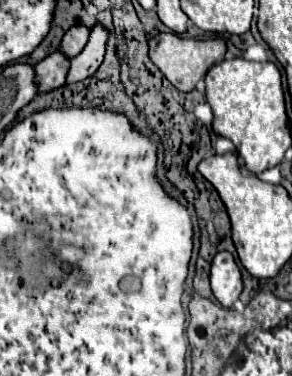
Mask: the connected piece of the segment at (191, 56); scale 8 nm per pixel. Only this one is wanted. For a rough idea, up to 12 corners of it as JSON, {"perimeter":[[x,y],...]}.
{"perimeter":[[172,32],[150,40],[150,60],[180,92],[224,60],[226,42]]}

